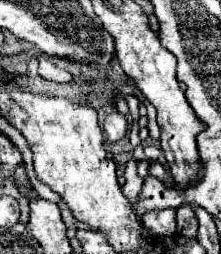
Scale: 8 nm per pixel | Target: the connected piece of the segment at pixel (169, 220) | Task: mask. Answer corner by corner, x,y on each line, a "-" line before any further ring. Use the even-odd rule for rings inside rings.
166,208
146,212
142,216
142,224
152,236
172,236
176,234
176,210

